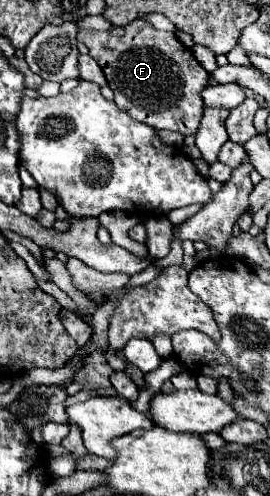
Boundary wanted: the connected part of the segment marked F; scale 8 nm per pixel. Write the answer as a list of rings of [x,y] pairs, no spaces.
[[[136,19],[126,27],[110,27],[108,31],[80,29],[78,41],[90,49],[90,57],[102,67],[114,91],[114,103],[132,119],[154,129],[196,133],[204,113],[200,91],[208,85],[208,71],[174,33],[158,31],[152,23]]]

